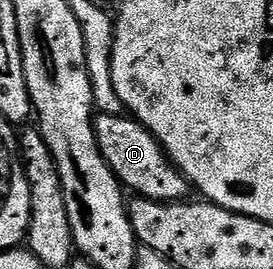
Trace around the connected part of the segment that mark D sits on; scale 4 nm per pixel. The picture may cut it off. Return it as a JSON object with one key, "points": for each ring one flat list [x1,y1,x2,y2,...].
{"points":[[97,113,94,121,98,148,102,156,129,191,136,190,132,192,155,202,183,202,189,197,188,179,168,159,168,155,160,146,160,141,142,123,131,116,102,113]]}

